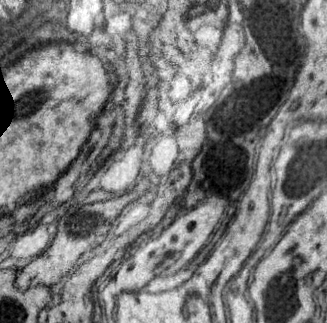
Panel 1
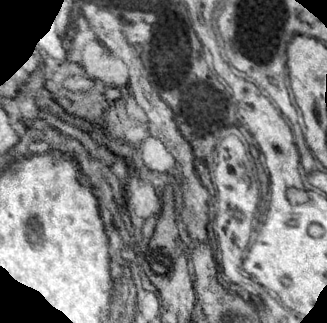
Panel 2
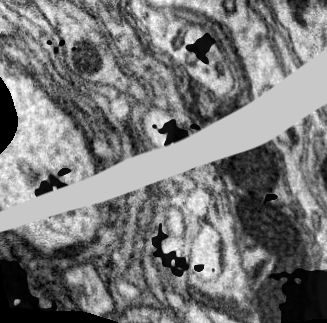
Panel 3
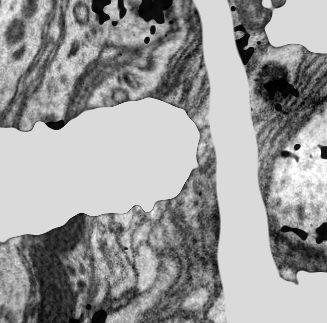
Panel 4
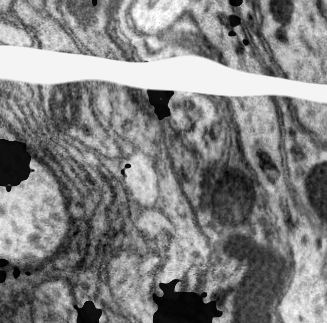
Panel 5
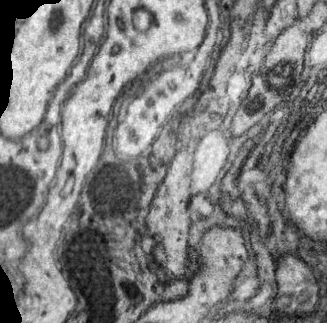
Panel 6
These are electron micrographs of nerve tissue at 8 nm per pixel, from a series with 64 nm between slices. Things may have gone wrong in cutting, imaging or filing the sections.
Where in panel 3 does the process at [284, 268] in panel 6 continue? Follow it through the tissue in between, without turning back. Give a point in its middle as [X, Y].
[88, 295]

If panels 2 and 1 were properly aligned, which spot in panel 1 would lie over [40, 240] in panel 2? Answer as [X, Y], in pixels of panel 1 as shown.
[17, 121]

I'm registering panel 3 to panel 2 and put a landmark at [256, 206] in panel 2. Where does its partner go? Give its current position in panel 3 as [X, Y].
[195, 25]

